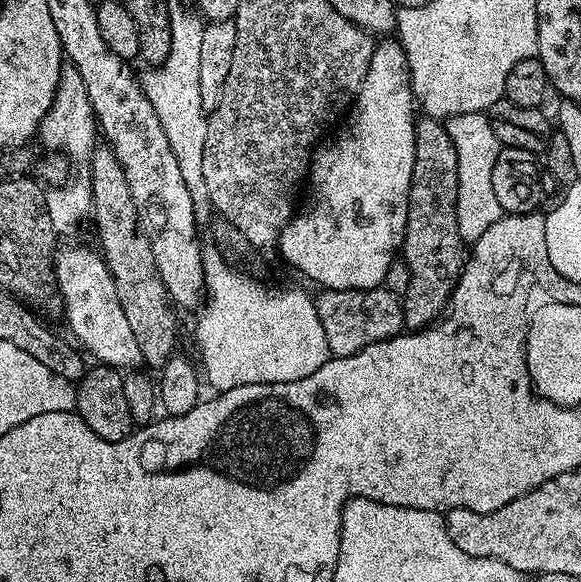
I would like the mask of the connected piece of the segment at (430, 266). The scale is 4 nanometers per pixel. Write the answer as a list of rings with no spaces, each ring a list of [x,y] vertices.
[[[421,118],[416,121],[417,145],[415,146],[415,170],[409,191],[409,209],[407,210],[407,226],[405,238],[401,241],[400,255],[409,267],[411,282],[407,282],[407,290],[403,294],[405,306],[405,328],[420,330],[436,324],[448,309],[449,300],[457,289],[457,279],[465,267],[467,244],[459,234],[457,221],[457,195],[459,194],[459,158],[455,158],[455,146],[451,146],[451,138],[447,134],[444,123],[440,119]]]

